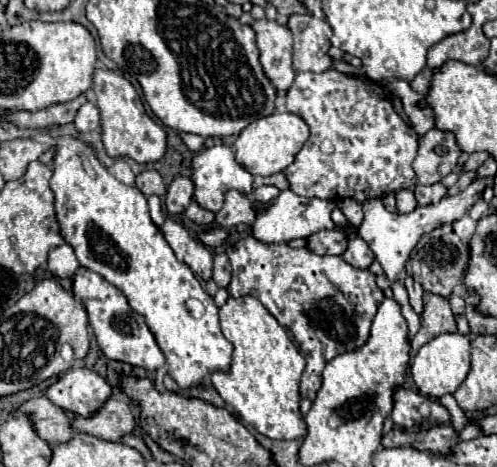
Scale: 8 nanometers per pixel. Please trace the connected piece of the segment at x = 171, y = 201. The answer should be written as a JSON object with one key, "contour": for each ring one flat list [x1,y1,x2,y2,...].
{"contour":[[175,176,175,180,169,184,165,194,165,206,169,214,181,214,185,212,185,206,189,206,193,198,193,182,189,176]]}

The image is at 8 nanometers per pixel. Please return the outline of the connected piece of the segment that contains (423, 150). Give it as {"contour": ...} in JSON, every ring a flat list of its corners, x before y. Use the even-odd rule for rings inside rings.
{"contour":[[431,128,419,138,419,152,413,160,413,170,419,184,433,184,447,176,461,154,457,140,451,132]]}

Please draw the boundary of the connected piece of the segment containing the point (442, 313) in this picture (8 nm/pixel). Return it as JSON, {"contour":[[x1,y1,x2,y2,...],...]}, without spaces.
{"contour":[[431,294,421,314,421,328,411,340,411,354,415,354,423,344,433,340,435,336,443,332,455,332,455,330,457,330,455,316,451,312,449,302,439,294]]}

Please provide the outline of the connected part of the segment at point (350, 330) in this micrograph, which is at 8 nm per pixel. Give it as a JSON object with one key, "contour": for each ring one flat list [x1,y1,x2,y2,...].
{"contour":[[243,236,229,244,225,254,233,266,229,296,253,294,275,320,293,334,303,358,307,360,301,376,301,398,315,400,321,388,321,372,329,358,361,348,369,338,369,328,383,292,375,284,375,274,347,264,341,256,317,256,307,248,289,248,287,244,263,244]]}

